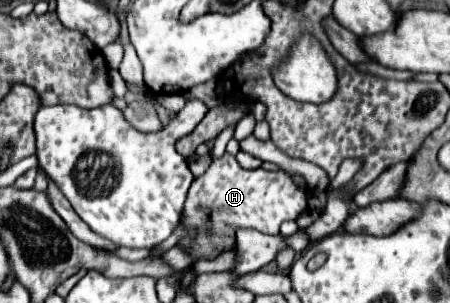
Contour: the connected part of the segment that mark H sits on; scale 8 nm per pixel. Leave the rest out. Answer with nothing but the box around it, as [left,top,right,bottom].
[178,153,308,263]

